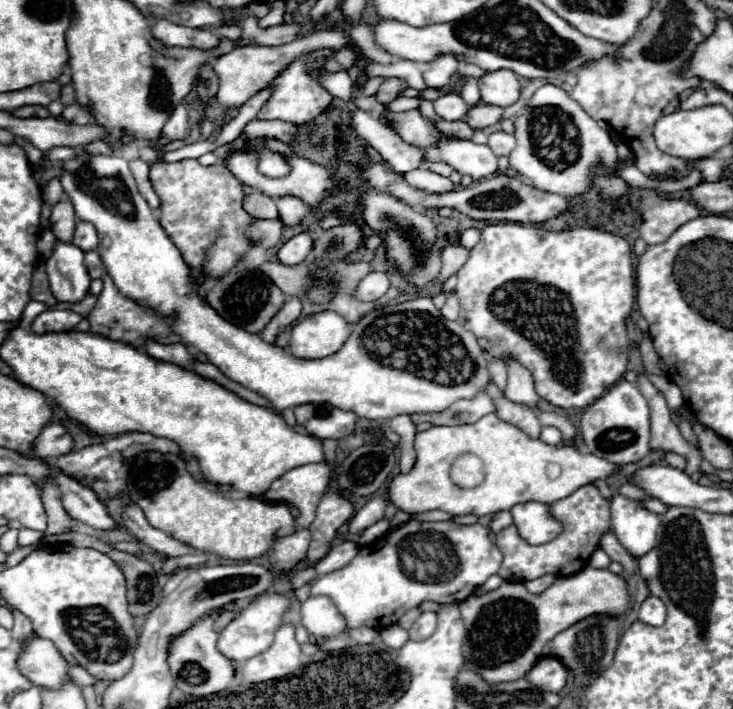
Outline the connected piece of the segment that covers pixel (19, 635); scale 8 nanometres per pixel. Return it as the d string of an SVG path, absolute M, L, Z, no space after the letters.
M12 610L12 616L14 616L14 628L12 628L12 638L16 642L22 642L26 636L32 634L32 626L30 626L30 620L26 616L22 616L22 612L18 610Z

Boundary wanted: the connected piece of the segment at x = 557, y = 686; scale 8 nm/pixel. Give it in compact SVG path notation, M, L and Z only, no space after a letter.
M544 656L530 668L530 672L526 672L524 678L530 680L530 684L534 684L536 688L542 688L544 692L560 692L564 690L568 676L570 670L566 668L566 664L562 664L560 658Z

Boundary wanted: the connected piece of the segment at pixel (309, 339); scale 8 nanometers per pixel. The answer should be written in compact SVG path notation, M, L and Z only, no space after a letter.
M318 312L292 326L290 352L298 358L318 360L332 356L350 336L348 322L336 312Z

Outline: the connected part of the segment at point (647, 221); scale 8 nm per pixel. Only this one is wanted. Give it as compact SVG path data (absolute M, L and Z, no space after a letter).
M640 190L642 196L642 226L640 238L648 244L666 242L682 224L700 216L700 210L686 200L660 198L654 190Z

